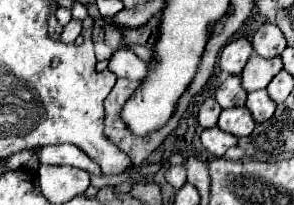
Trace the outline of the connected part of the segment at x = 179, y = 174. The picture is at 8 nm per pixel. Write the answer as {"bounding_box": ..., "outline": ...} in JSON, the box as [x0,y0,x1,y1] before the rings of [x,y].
{"bounding_box":[165,165,187,189],"outline":[[[173,165],[167,173],[165,173],[165,179],[175,187],[175,189],[181,189],[187,181],[185,177],[185,167],[183,165]]]}

